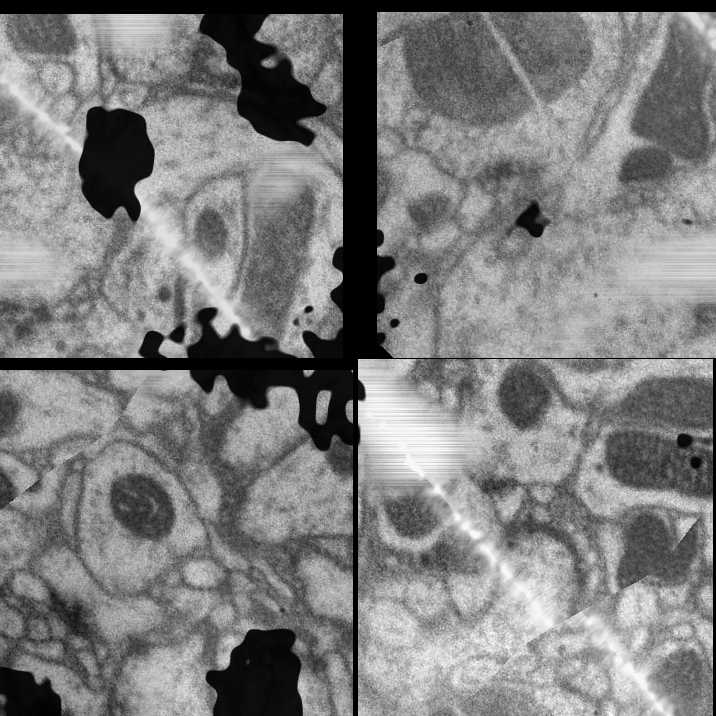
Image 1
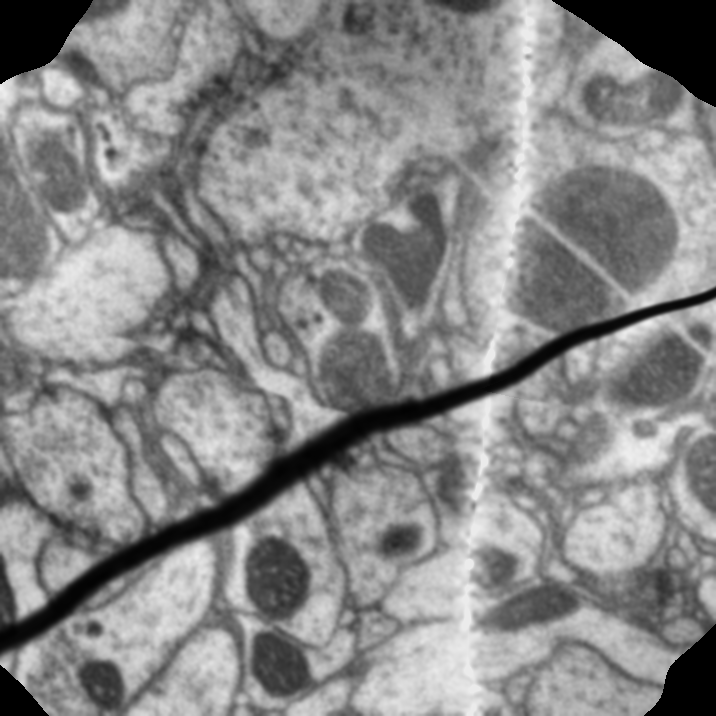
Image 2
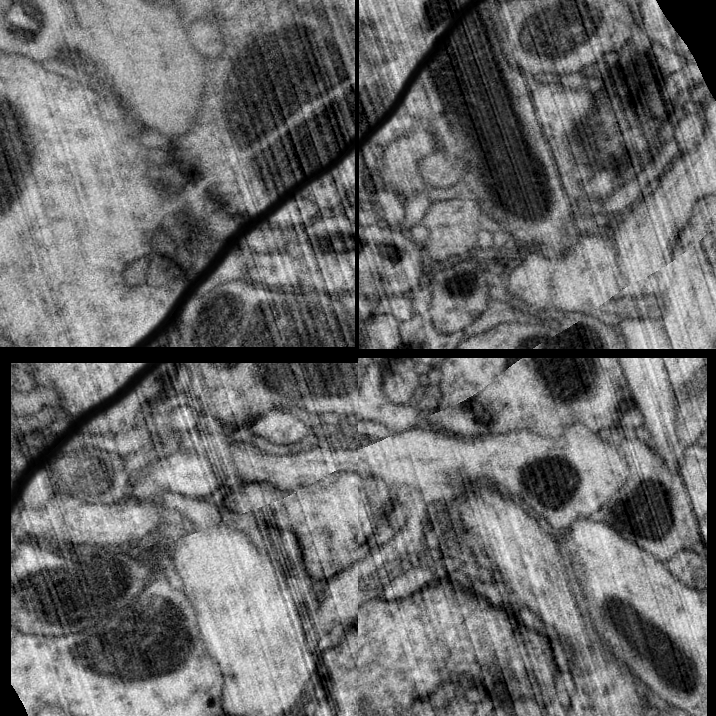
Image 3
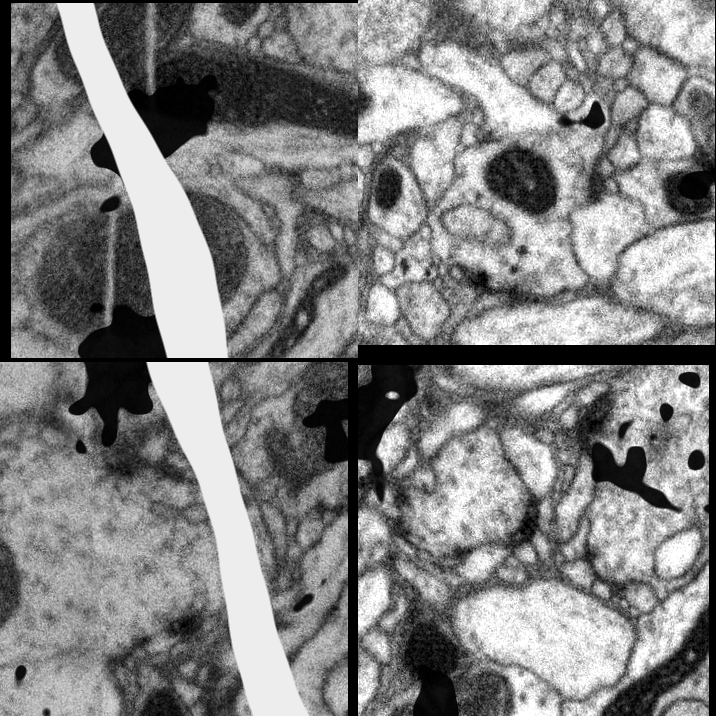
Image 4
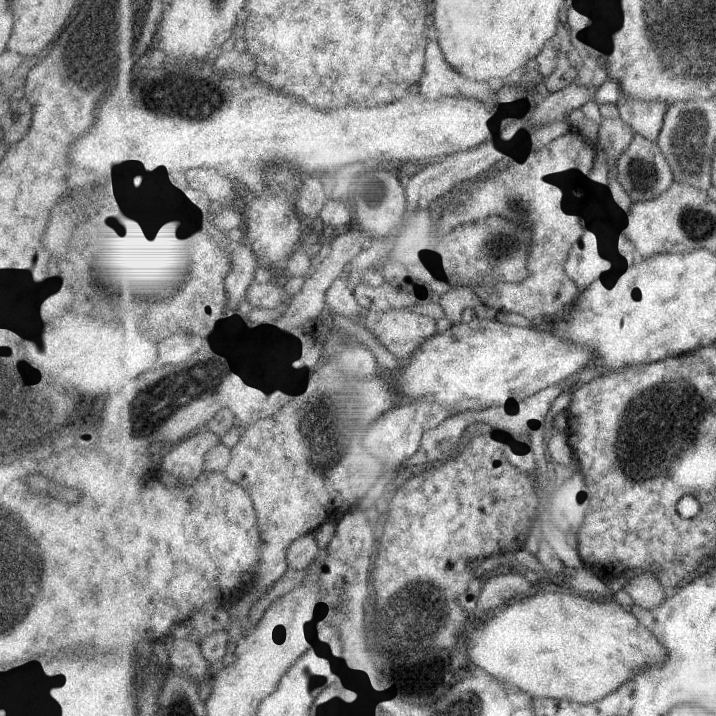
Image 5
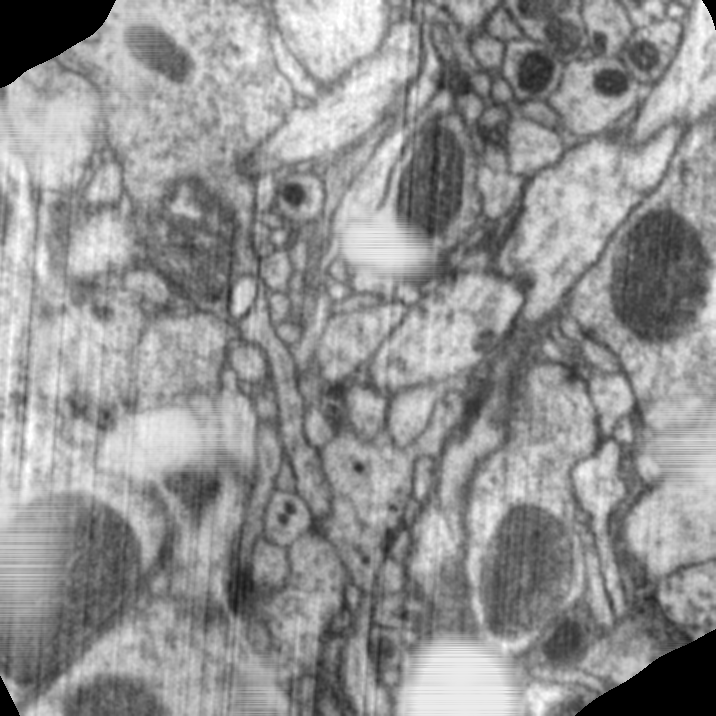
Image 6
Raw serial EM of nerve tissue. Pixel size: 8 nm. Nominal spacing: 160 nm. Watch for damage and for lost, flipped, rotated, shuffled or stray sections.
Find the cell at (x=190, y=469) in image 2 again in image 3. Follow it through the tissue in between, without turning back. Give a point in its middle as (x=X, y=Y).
(x=343, y=594)

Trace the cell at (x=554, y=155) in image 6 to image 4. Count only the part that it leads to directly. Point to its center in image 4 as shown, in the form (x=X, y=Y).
(x=602, y=230)

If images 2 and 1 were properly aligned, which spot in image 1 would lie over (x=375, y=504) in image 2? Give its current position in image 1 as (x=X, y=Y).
(x=31, y=555)

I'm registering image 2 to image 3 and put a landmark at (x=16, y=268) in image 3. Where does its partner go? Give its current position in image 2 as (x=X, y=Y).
(x=361, y=33)

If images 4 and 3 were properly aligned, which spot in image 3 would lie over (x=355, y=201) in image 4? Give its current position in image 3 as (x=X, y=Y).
(x=443, y=236)

